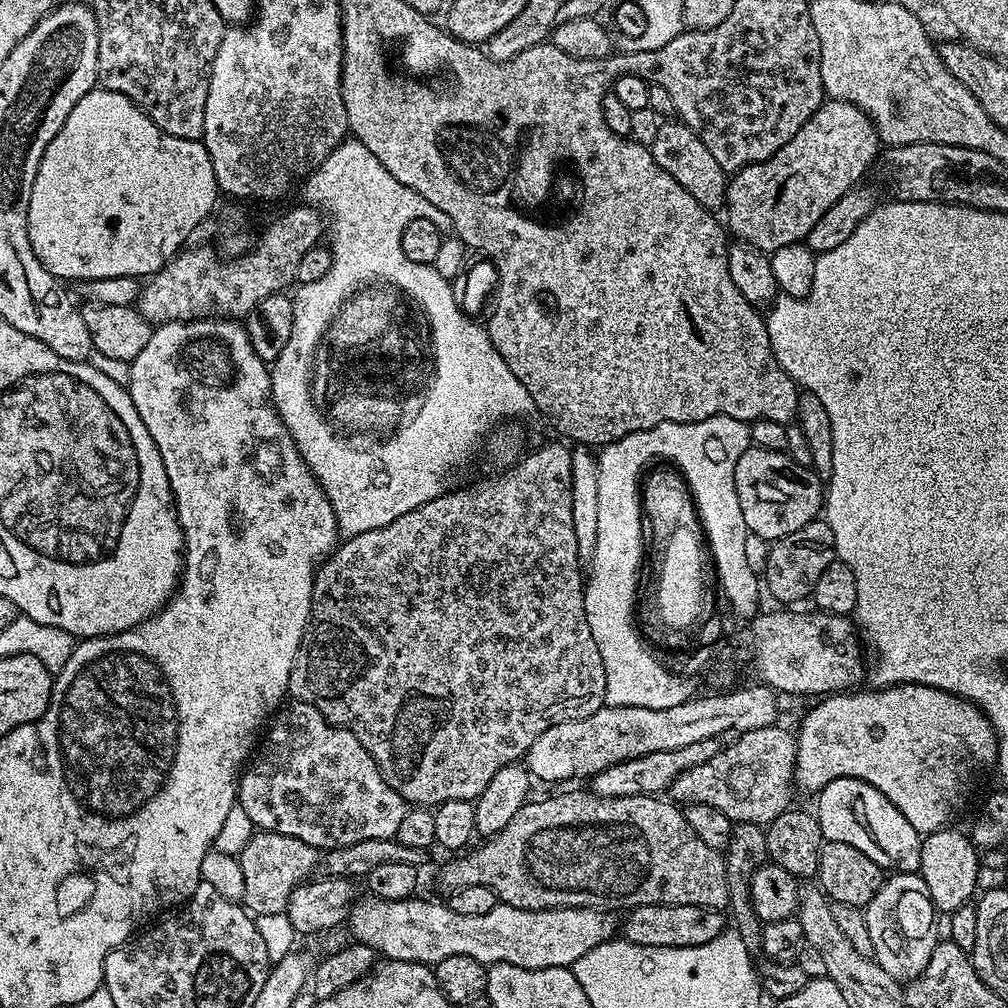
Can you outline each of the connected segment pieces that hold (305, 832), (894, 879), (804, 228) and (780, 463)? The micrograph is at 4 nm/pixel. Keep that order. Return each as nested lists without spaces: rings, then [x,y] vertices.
[[[315,703],[292,704],[288,709],[286,708],[275,713],[274,719],[267,725],[266,731],[263,733],[262,743],[259,745],[258,751],[251,757],[247,767],[243,769],[238,789],[239,811],[244,811],[248,815],[249,822],[256,824],[252,826],[255,826],[257,829],[266,832],[278,832],[287,836],[297,836],[302,842],[306,842],[311,848],[317,850],[341,848],[342,846],[369,840],[370,838],[393,839],[398,830],[398,825],[402,823],[402,818],[406,811],[406,801],[399,791],[395,792],[384,781],[387,780],[385,773],[380,771],[380,766],[376,763],[376,759],[368,751],[367,743],[351,727],[332,724],[320,713],[320,709],[316,707]]]
[[[917,873],[891,875],[864,908],[873,959],[893,981],[911,982],[926,968],[938,943],[935,915],[936,907],[927,895],[924,880]]]
[[[825,99],[782,150],[769,160],[740,169],[728,180],[727,231],[763,254],[807,241],[814,222],[861,183],[859,180],[876,156],[876,144],[876,130],[863,110],[844,100]]]
[[[750,446],[740,455],[734,470],[738,502],[748,531],[769,542],[797,535],[809,522],[817,519],[822,508],[822,504],[816,501],[817,477],[807,471],[804,473],[788,455],[787,451],[775,452]]]

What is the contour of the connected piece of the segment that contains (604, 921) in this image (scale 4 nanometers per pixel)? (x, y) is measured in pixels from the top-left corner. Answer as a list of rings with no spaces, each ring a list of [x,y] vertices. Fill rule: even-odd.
[[[373,894],[366,895],[365,900],[357,899],[353,903],[348,917],[346,919],[347,927],[352,927],[352,932],[359,943],[370,946],[381,957],[390,960],[413,960],[419,964],[427,964],[434,966],[438,962],[442,962],[442,958],[450,958],[454,954],[466,954],[470,958],[474,958],[478,962],[482,962],[485,966],[497,964],[498,962],[510,962],[516,966],[526,966],[527,968],[567,968],[578,958],[582,958],[582,954],[589,952],[594,946],[598,946],[602,942],[613,939],[618,932],[618,916],[612,912],[603,912],[600,908],[543,908],[537,906],[534,908],[519,908],[510,904],[496,903],[494,910],[490,910],[490,914],[458,914],[454,910],[450,910],[447,903],[440,902],[435,904],[432,900],[416,900],[417,898],[407,898],[405,900],[386,900],[383,896]]]

